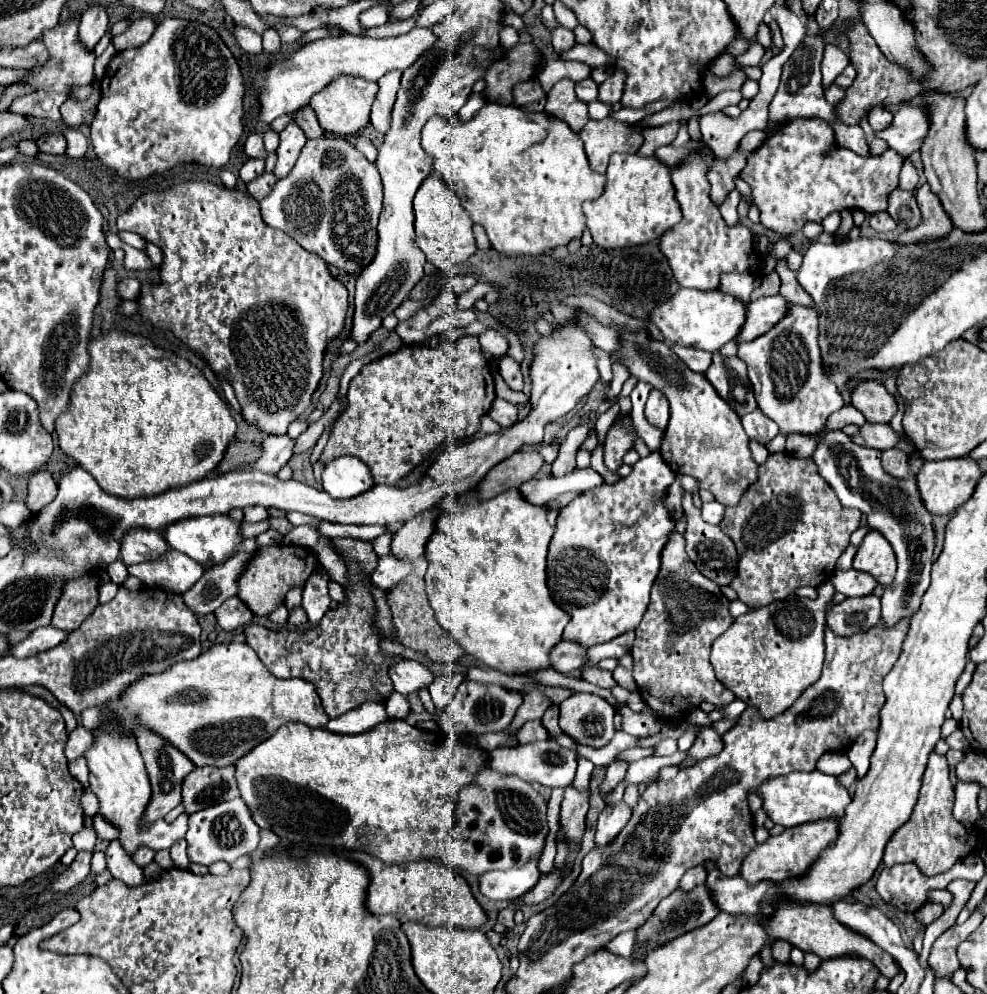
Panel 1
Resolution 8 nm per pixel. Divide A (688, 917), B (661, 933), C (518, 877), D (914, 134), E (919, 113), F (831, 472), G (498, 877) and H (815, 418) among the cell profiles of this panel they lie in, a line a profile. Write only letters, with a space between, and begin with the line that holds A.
A B
C G
D E
F
H

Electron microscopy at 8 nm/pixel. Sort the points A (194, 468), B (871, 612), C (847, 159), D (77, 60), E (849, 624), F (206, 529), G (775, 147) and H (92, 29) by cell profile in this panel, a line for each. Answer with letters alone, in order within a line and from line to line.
A
B E
C G
D
F
H

